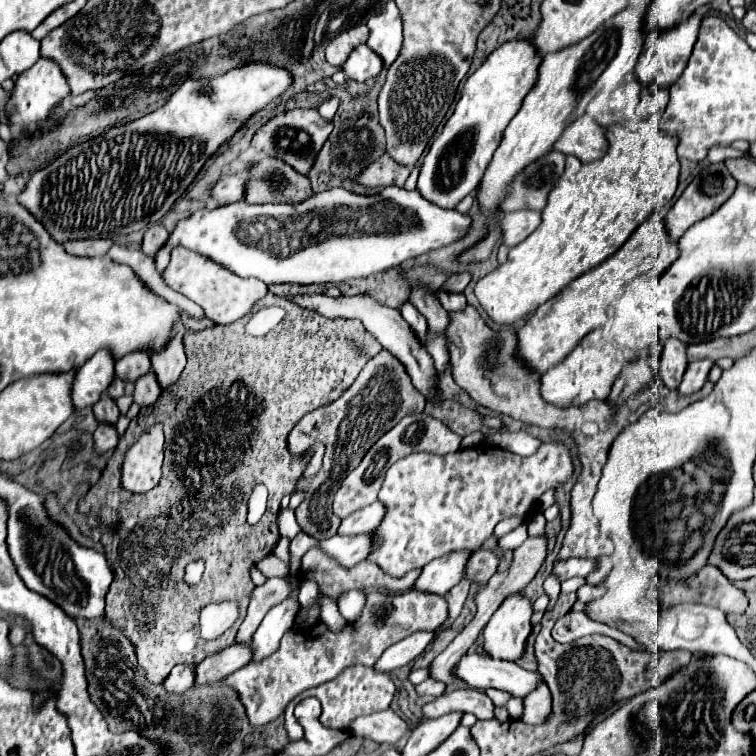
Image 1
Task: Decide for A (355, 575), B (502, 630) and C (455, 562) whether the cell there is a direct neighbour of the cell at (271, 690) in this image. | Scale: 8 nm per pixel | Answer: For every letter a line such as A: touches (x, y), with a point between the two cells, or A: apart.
A: touches (388, 592)
B: apart
C: touches (428, 592)

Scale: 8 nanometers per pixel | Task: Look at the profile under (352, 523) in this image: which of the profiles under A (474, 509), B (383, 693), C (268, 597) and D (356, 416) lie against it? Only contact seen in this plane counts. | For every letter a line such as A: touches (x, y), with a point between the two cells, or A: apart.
A: touches (382, 516)
B: apart
C: apart
D: touches (338, 526)

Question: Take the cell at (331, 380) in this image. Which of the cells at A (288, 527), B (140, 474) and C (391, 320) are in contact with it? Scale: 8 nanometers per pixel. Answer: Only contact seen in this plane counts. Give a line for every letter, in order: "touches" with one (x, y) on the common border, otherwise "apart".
A: touches (277, 524)
B: touches (161, 463)
C: touches (337, 317)

